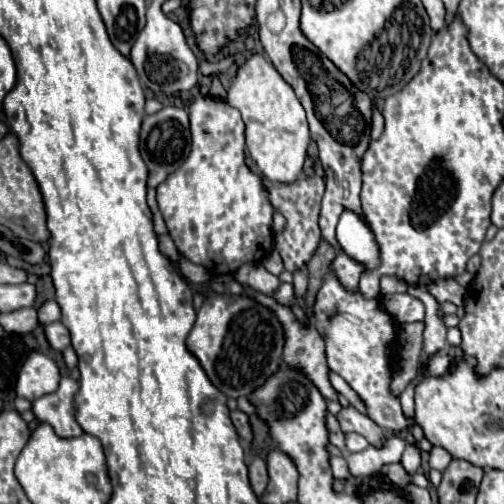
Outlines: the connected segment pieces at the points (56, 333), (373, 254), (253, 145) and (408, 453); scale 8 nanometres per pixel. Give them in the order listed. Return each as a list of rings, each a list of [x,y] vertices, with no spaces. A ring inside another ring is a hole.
[[[61,321],[49,323],[45,327],[45,335],[47,335],[47,341],[49,341],[49,345],[53,349],[63,351],[65,347],[69,347],[69,331],[67,331],[67,327]]]
[[[347,211],[341,215],[337,225],[337,241],[347,255],[365,263],[367,271],[379,265],[379,247],[375,243],[373,231],[355,213]]]
[[[251,55],[239,65],[237,75],[227,91],[227,103],[241,111],[245,123],[247,151],[257,163],[259,171],[271,183],[291,183],[301,175],[307,145],[311,141],[305,119],[305,109],[295,97],[291,85],[277,73],[265,55]]]
[[[407,445],[405,447],[405,453],[403,453],[403,459],[401,459],[401,465],[405,469],[407,475],[415,475],[417,469],[421,467],[421,455],[419,455],[419,449],[415,445]]]

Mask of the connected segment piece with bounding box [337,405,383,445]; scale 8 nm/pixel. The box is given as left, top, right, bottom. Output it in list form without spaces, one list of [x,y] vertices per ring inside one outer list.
[[[353,405],[343,407],[337,415],[339,425],[343,433],[359,433],[363,435],[371,445],[383,443],[383,429],[379,429],[367,415],[359,413]]]

